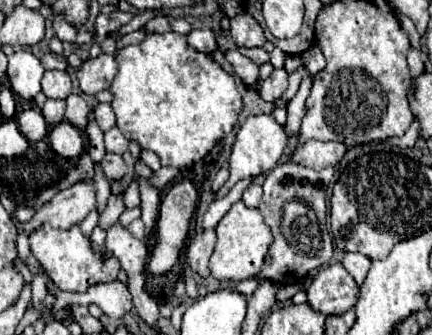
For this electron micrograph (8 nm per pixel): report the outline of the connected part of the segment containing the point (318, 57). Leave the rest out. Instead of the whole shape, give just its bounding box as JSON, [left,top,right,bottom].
[301,46,326,75]

